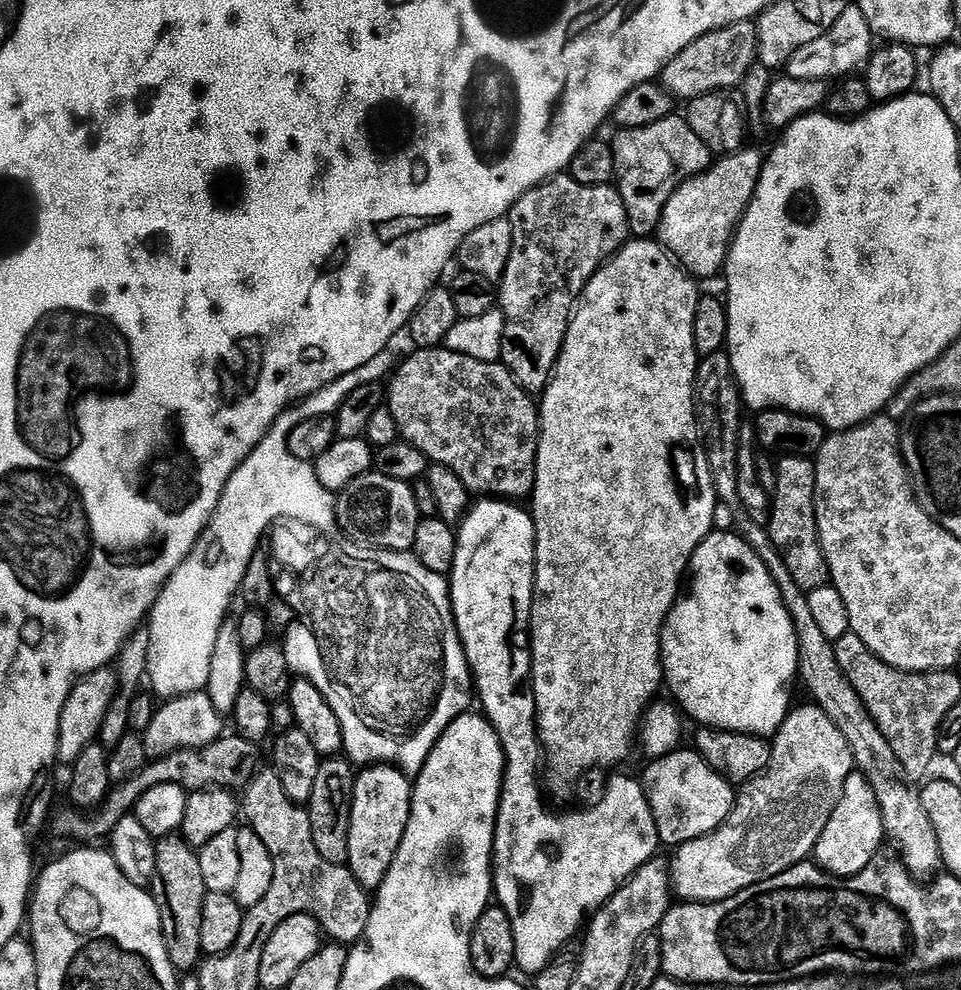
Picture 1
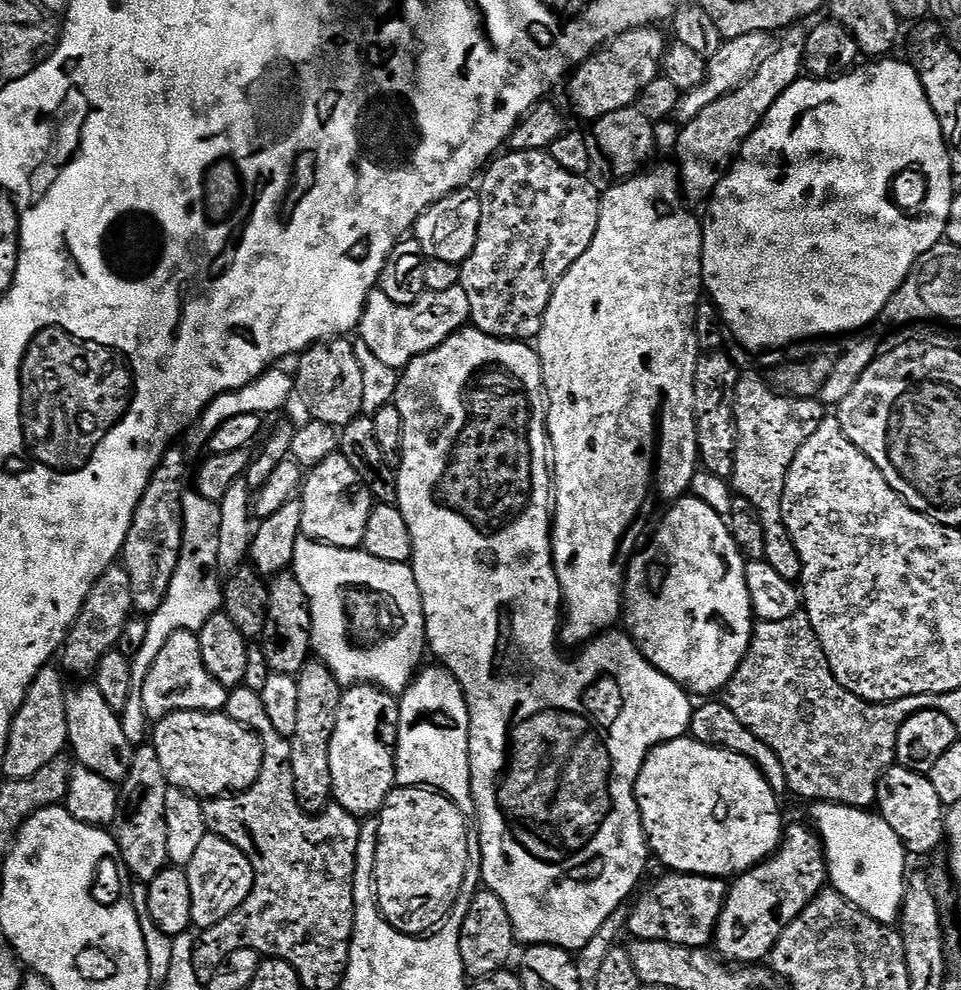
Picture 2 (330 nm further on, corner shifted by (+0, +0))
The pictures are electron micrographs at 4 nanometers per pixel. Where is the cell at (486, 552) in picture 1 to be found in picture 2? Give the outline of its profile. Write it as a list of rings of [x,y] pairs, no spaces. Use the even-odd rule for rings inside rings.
[[[465,326],[443,342],[430,353],[424,353],[416,357],[402,369],[396,386],[396,399],[394,401],[398,414],[402,414],[402,446],[398,457],[396,473],[396,504],[400,509],[402,518],[406,518],[406,526],[410,526],[410,538],[412,539],[411,566],[414,578],[418,582],[418,590],[422,598],[424,607],[424,634],[427,647],[437,656],[439,663],[447,668],[451,676],[460,683],[460,688],[464,691],[466,706],[468,707],[468,717],[470,718],[470,730],[468,731],[468,757],[470,758],[470,786],[472,787],[472,797],[476,807],[476,825],[480,831],[481,844],[481,874],[482,884],[487,891],[498,894],[502,898],[502,906],[506,906],[506,914],[510,914],[512,928],[516,932],[516,939],[521,945],[531,946],[533,944],[549,944],[555,948],[564,948],[573,954],[579,953],[581,948],[591,942],[602,930],[602,926],[608,919],[621,911],[625,906],[624,899],[636,888],[636,883],[644,876],[644,867],[650,861],[650,849],[648,839],[644,836],[644,827],[640,821],[640,811],[636,801],[636,780],[640,776],[644,763],[649,756],[661,746],[667,746],[681,738],[689,735],[694,715],[694,704],[689,693],[685,692],[680,685],[676,684],[666,674],[662,674],[653,666],[646,657],[640,653],[639,648],[633,642],[631,635],[624,636],[617,630],[601,634],[591,641],[587,646],[581,647],[576,656],[576,660],[567,660],[560,653],[562,649],[561,641],[558,639],[558,629],[562,624],[562,597],[560,595],[560,583],[556,578],[556,568],[552,565],[552,518],[554,515],[554,477],[550,467],[550,445],[548,442],[548,409],[546,407],[546,393],[544,391],[544,371],[540,365],[539,351],[531,343],[519,340],[500,340],[496,336],[491,336],[485,332],[480,332],[474,326]]]

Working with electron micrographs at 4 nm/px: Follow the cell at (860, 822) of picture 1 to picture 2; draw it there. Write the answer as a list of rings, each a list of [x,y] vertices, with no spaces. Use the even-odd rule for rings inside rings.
[[[800,824],[792,828],[791,825],[783,835],[782,845],[776,855],[760,867],[737,877],[729,887],[728,899],[724,902],[724,910],[719,923],[716,924],[714,937],[714,948],[719,959],[732,966],[756,966],[767,961],[780,936],[794,921],[799,920],[804,911],[825,891],[829,883],[828,859],[824,856],[824,846],[820,843],[819,835],[811,827],[808,828],[803,828]]]

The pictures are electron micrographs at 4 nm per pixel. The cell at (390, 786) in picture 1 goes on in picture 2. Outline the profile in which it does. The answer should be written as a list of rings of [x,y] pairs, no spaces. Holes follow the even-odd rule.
[[[368,684],[348,686],[343,689],[338,706],[338,722],[334,726],[334,738],[330,738],[330,778],[332,800],[357,818],[372,818],[383,808],[386,798],[396,786],[396,761],[391,747],[380,741],[384,732],[384,719],[395,717],[398,700],[391,692],[383,692]]]

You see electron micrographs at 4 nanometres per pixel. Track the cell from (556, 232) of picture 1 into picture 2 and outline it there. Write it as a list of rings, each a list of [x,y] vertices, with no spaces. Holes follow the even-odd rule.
[[[509,151],[507,155],[493,159],[483,173],[484,181],[483,176],[479,181],[482,218],[478,222],[478,242],[470,258],[460,265],[459,287],[466,290],[466,298],[470,298],[470,320],[477,330],[500,340],[532,342],[539,337],[544,311],[550,306],[558,282],[571,270],[574,262],[586,254],[590,242],[594,242],[602,192],[591,184],[588,176],[575,176],[564,170],[551,151]]]

